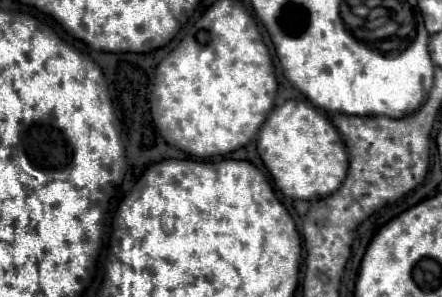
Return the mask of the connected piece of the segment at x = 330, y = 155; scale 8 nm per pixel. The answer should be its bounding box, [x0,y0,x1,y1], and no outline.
[257,100,347,200]

